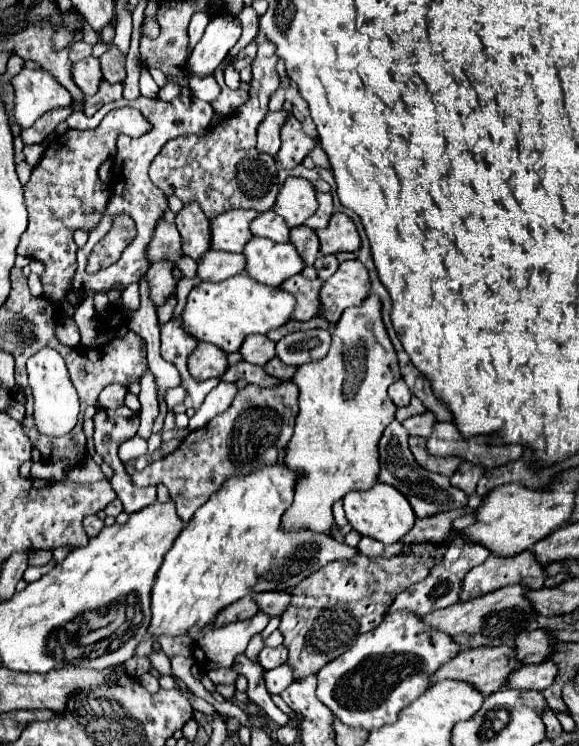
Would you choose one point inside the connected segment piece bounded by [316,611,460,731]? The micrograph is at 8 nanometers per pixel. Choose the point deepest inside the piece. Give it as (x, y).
(387, 668)

